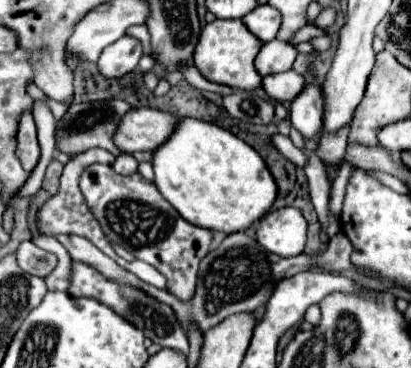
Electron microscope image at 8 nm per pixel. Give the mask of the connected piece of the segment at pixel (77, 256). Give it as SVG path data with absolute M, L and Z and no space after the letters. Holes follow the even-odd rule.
M237 232L237 234L229 234L217 250L209 252L203 260L201 260L201 268L199 268L199 280L197 280L197 288L195 288L195 296L187 302L175 298L171 292L167 290L159 290L147 282L143 282L141 278L137 278L135 274L131 274L129 270L121 268L115 260L111 260L109 256L101 254L93 244L89 244L89 240L81 238L81 236L57 236L57 240L67 248L67 252L71 254L71 258L75 262L83 262L93 266L97 272L101 272L105 278L121 284L121 286L133 286L145 294L149 294L151 298L167 304L173 308L177 320L181 322L183 330L187 332L189 326L197 326L199 332L207 332L209 328L217 326L219 322L223 322L227 316L239 314L239 312L261 312L261 308L265 306L265 300L269 300L269 296L273 294L273 288L277 284L277 280L289 278L297 272L303 272L305 268L311 266L321 266L325 270L333 270L333 272L341 272L351 268L349 262L349 254L351 254L351 242L347 240L347 236L343 232L335 234L333 240L329 242L329 248L325 254L321 256L293 256L293 258L281 258L275 256L271 252L267 252L265 248L261 248L253 238L249 238L245 232ZM205 274L209 274L209 300L207 300L207 290L205 290Z

